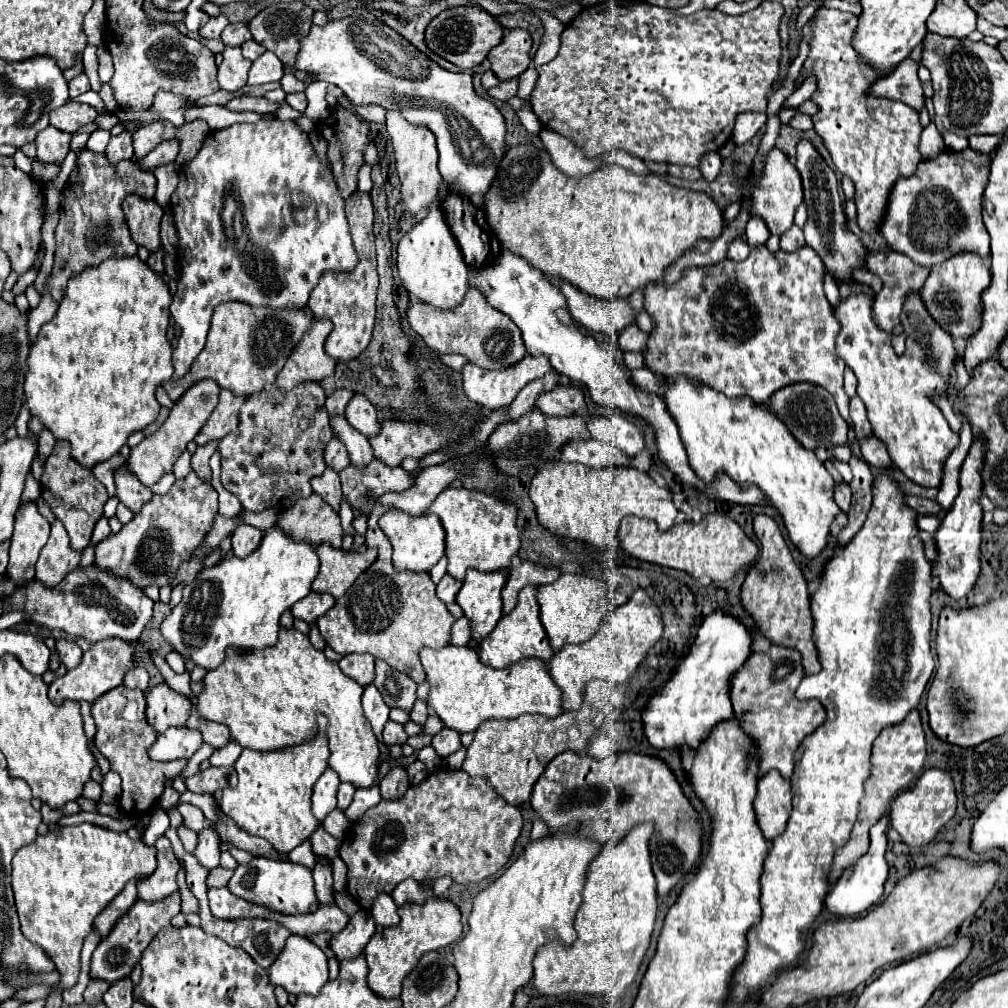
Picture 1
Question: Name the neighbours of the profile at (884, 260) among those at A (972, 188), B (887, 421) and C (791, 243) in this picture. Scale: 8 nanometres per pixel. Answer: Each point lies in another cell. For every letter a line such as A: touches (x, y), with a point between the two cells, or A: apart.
A: touches (910, 258)
B: touches (874, 319)
C: apart

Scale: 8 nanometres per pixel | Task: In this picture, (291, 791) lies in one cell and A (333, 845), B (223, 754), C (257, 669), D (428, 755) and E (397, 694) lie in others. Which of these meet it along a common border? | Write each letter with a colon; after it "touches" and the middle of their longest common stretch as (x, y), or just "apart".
A: touches (313, 831)
B: touches (237, 758)
C: touches (305, 742)
D: apart
E: apart

